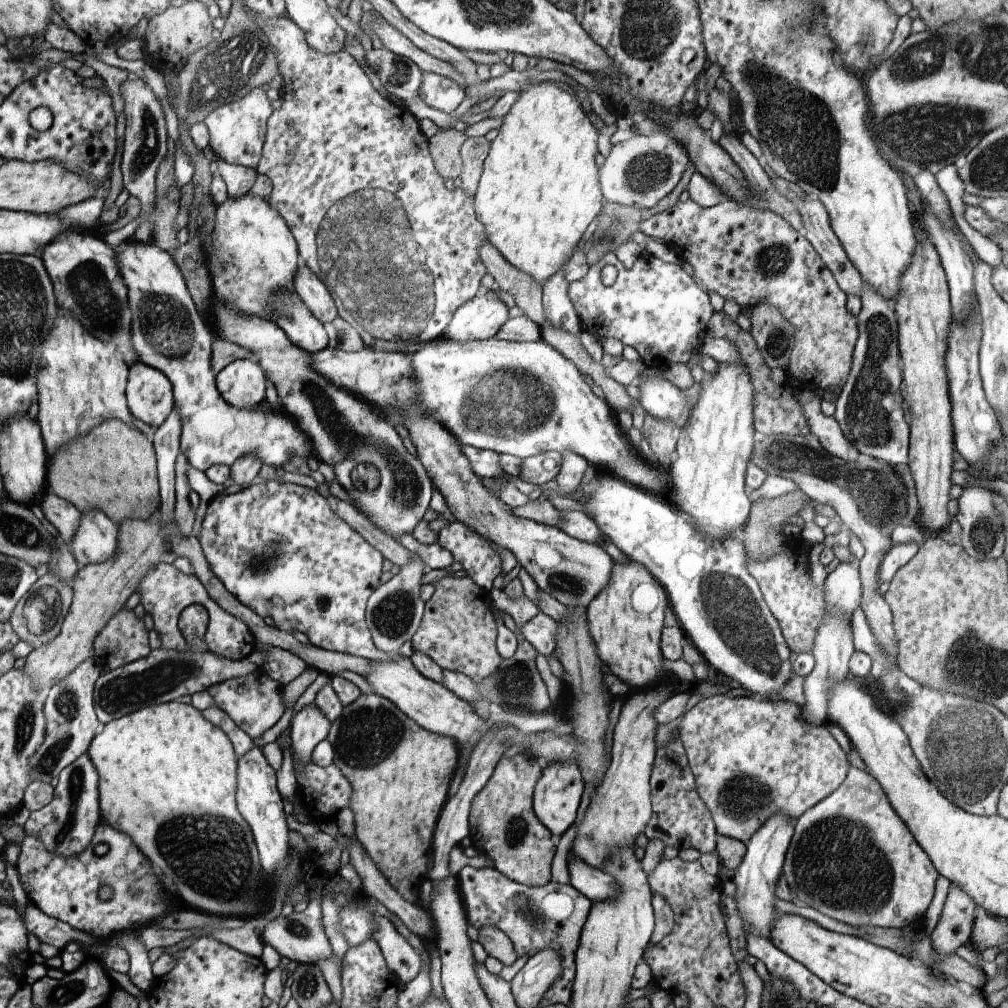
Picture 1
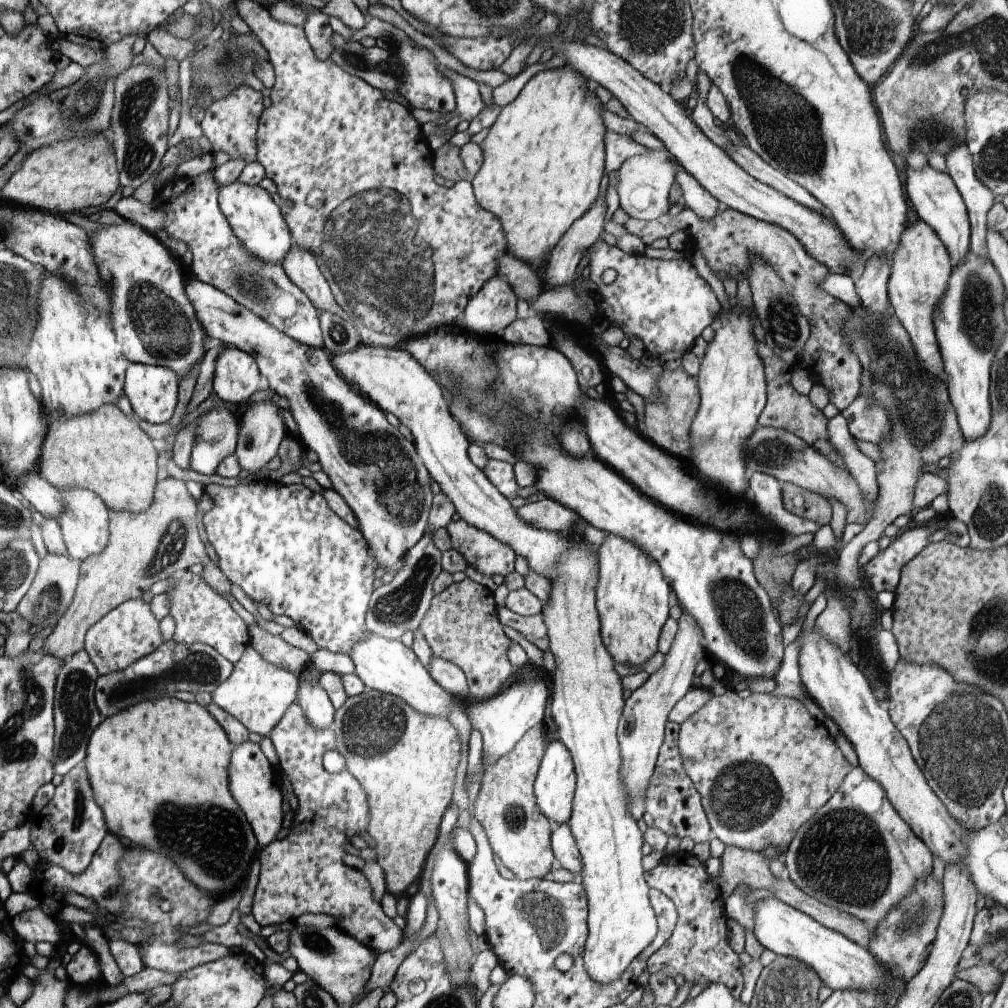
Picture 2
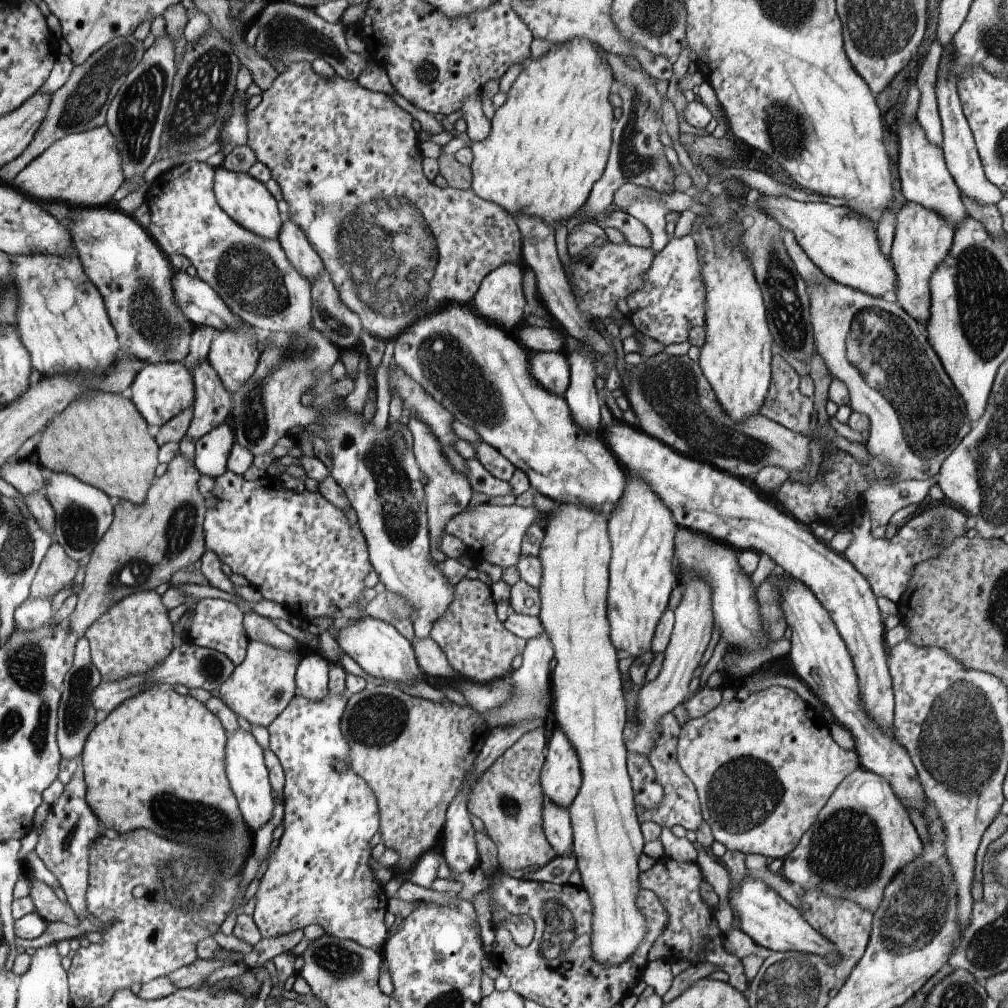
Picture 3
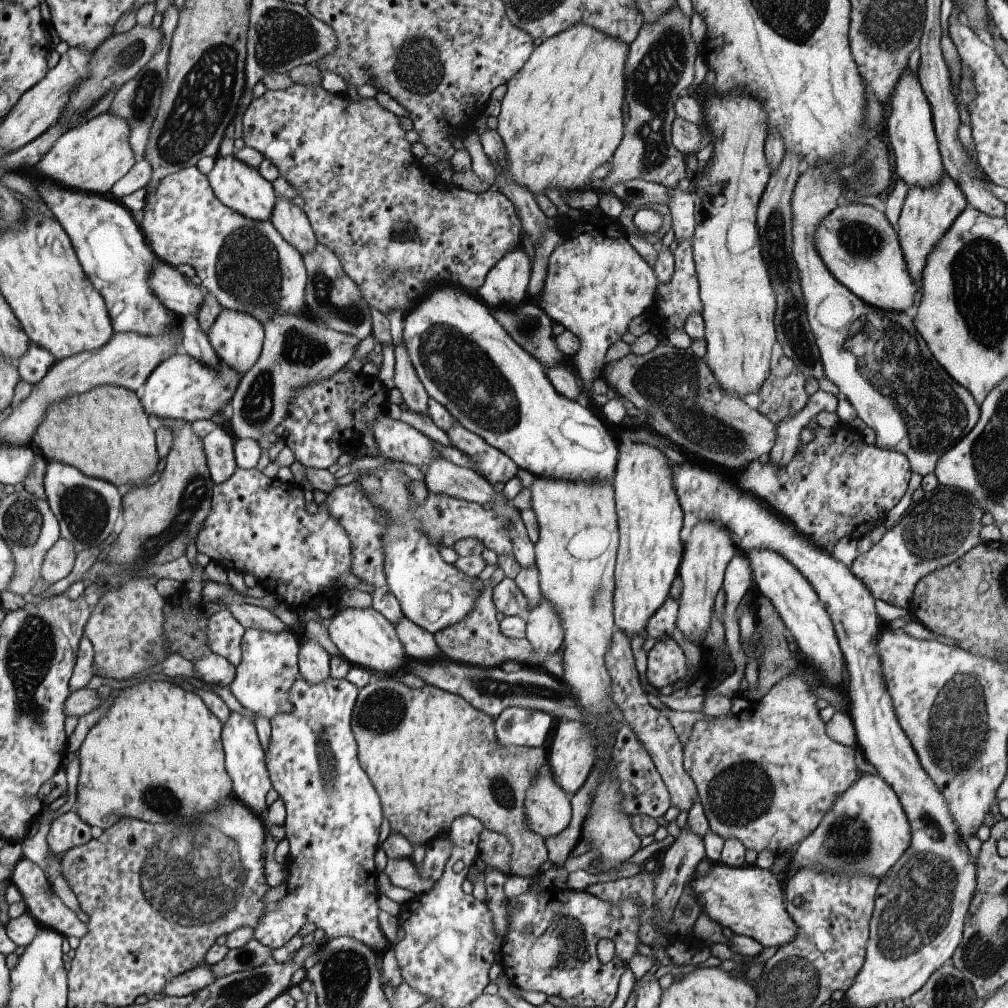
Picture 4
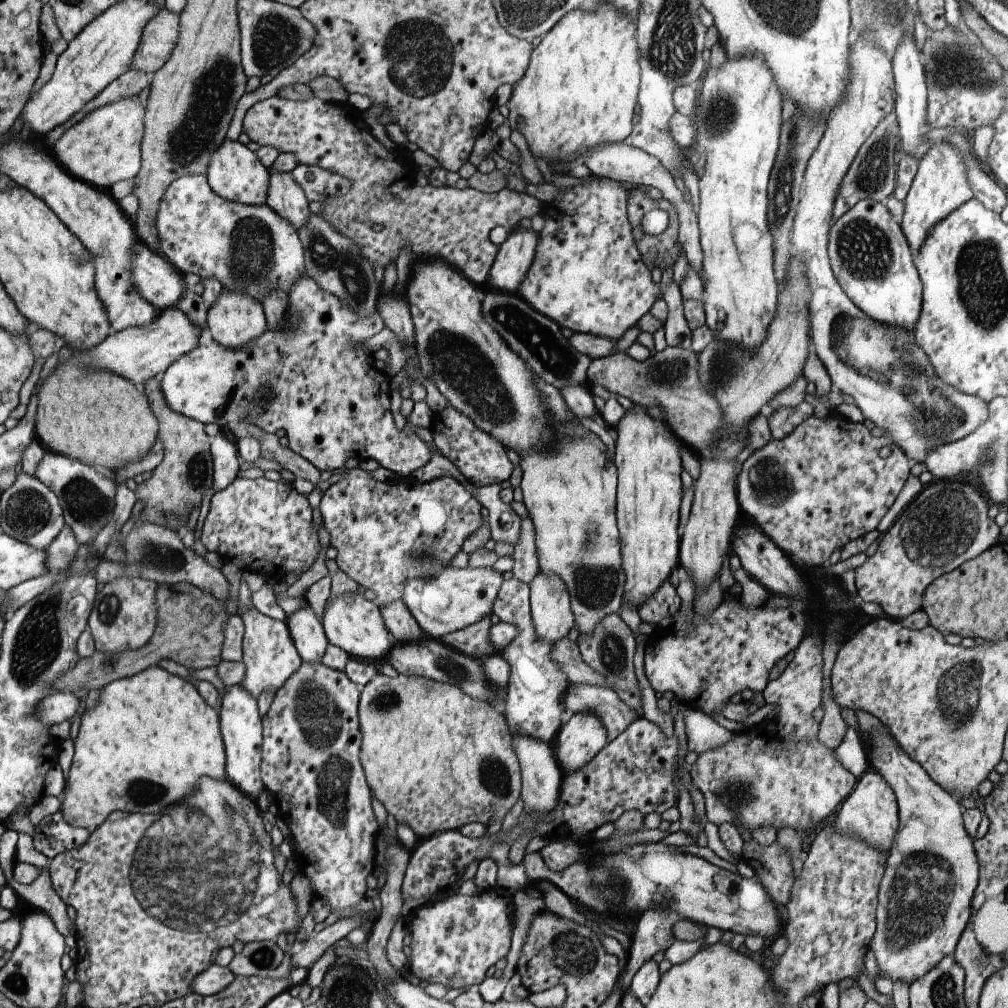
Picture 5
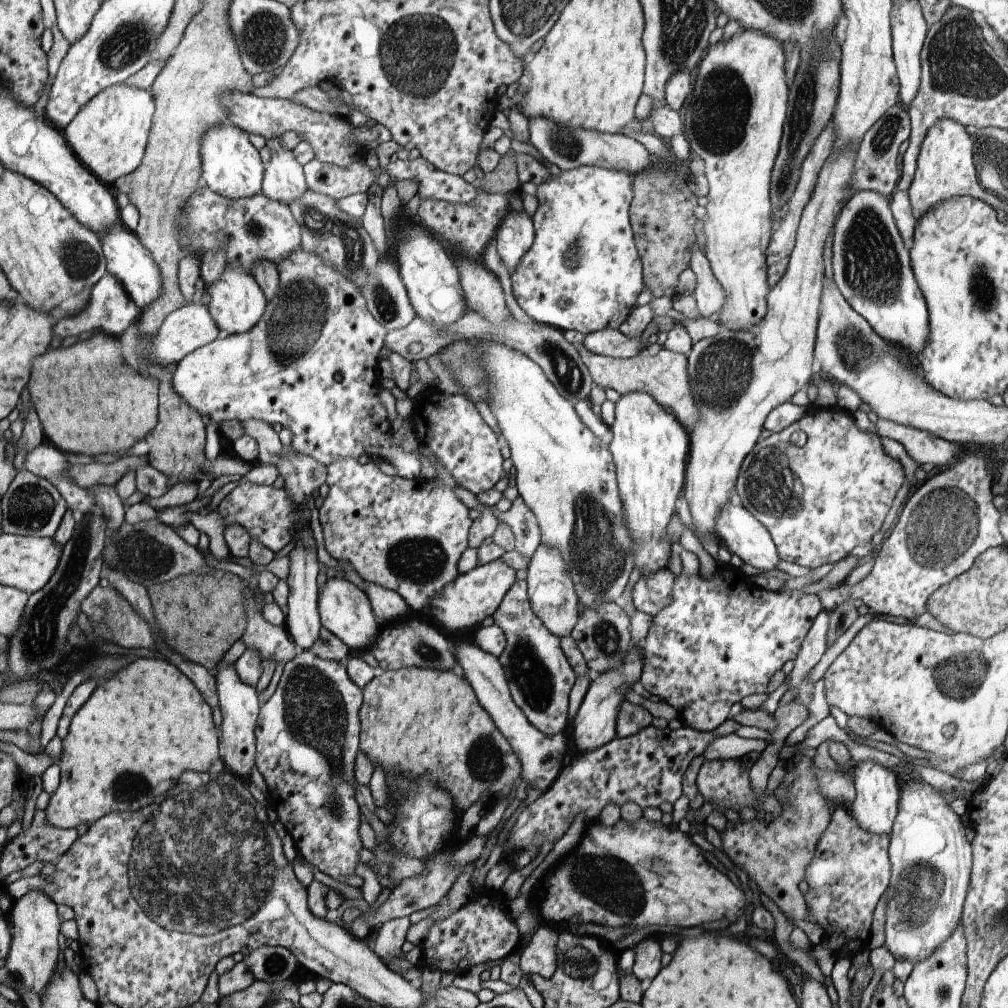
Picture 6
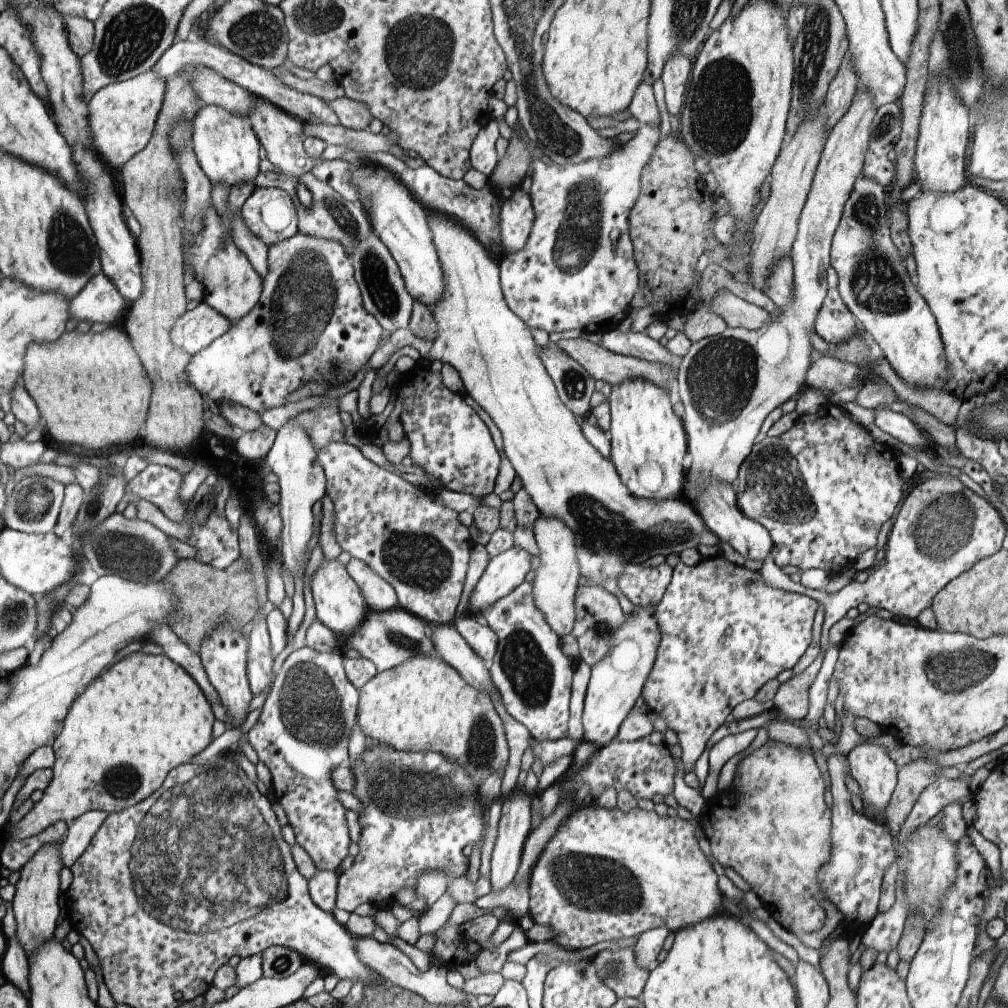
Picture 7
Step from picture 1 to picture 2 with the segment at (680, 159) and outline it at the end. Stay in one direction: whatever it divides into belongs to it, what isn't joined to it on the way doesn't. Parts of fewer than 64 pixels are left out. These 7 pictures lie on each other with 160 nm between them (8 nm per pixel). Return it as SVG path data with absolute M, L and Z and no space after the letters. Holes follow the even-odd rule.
M648 150L644 155L636 155L625 160L616 172L620 208L630 217L645 221L666 215L671 208L669 192L676 182L678 166L668 151Z

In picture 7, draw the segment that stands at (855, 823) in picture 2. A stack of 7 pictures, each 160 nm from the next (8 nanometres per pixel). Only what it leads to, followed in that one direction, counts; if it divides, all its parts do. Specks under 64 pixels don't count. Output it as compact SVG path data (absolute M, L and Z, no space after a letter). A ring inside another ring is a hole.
M865 738L865 741L862 741L852 748L847 755L849 774L861 788L861 798L864 802L864 806L868 805L871 809L875 810L875 814L878 813L880 816L894 792L899 767L888 755L888 748L872 741L872 738Z

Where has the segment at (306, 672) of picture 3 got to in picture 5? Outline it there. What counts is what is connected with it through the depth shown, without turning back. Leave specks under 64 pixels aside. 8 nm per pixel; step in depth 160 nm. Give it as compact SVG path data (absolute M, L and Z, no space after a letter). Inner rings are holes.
M304 605L288 616L286 623L302 660L309 663L321 661L330 642L324 624L320 624L312 608Z

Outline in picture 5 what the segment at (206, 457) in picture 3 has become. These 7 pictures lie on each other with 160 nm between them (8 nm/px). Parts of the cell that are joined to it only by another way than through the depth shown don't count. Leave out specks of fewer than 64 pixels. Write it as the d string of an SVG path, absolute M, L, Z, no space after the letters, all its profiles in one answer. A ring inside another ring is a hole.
M225 431L212 437L214 461L214 484L215 491L224 490L237 479L240 464L238 463L238 453L233 438Z

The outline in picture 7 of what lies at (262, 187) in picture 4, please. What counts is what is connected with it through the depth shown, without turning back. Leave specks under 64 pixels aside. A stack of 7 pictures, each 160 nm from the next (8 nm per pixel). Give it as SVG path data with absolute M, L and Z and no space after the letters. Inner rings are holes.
M216 105L202 106L191 122L193 125L193 149L206 176L231 187L233 184L254 181L260 162L260 142L250 126L248 118Z

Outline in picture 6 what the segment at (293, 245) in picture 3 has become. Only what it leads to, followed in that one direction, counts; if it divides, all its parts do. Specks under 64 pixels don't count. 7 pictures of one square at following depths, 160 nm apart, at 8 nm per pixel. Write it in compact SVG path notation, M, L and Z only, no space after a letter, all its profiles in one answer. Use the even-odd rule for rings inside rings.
M281 136L266 139L265 145L270 148L271 158L266 168L265 182L262 183L262 192L288 205L308 189L304 166L298 162L293 149L281 143Z

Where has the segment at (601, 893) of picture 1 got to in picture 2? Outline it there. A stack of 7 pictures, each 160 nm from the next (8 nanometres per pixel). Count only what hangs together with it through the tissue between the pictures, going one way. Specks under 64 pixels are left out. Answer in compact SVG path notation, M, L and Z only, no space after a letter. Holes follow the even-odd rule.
M556 824L553 830L553 852L557 855L562 868L570 870L575 880L581 878L581 856L570 827L564 824Z

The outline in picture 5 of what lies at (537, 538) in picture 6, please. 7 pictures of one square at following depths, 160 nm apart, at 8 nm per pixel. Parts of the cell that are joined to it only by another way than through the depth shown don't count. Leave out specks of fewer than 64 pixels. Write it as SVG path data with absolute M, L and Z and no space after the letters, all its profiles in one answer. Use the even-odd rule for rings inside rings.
M530 516L521 518L520 534L513 547L513 576L529 585L540 572L535 526Z

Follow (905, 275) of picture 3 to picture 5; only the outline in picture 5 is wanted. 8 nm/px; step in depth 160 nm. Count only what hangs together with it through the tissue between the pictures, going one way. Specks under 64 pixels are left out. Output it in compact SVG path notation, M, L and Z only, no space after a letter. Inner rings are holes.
M946 138L941 142L932 142L928 151L919 160L914 180L903 200L905 209L900 225L913 254L917 255L930 228L972 197L973 190L967 177L967 164L961 150Z

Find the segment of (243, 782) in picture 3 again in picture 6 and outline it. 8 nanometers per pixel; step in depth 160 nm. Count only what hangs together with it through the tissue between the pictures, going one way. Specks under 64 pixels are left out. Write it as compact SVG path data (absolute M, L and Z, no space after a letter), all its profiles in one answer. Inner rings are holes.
M228 663L216 666L213 674L215 676L219 707L222 714L222 740L226 746L226 752L222 760L226 764L226 769L237 772L239 775L246 775L249 778L254 766L256 766L257 756L257 718L261 712L259 693L254 690L253 685L246 684L239 676L234 664Z

